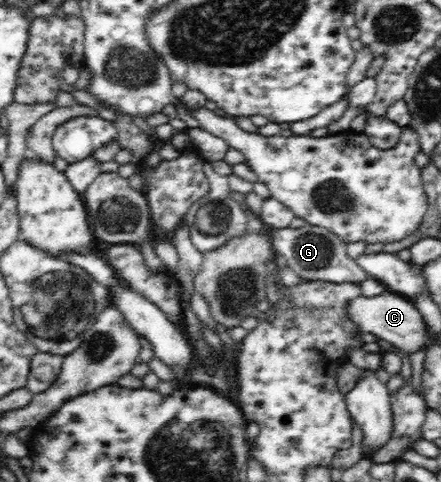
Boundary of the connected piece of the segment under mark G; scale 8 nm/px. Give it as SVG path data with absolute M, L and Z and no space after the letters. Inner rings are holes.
M306 224L300 229L275 229L267 227L267 235L276 254L283 255L289 266L307 282L329 281L331 283L363 283L372 277L347 254L346 243L327 229Z

